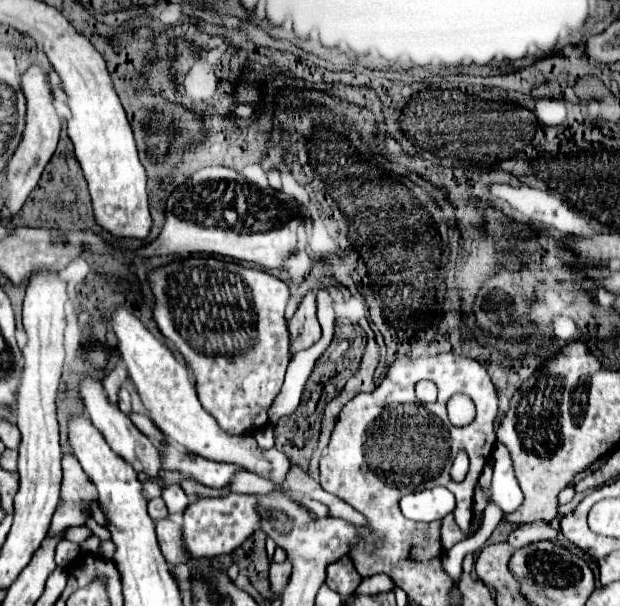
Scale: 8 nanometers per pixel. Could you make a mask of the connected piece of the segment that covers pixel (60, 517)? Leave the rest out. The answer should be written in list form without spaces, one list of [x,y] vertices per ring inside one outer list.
[[[74,455],[62,457],[62,493],[60,505],[52,517],[50,531],[58,535],[58,531],[66,531],[68,527],[86,525],[86,517],[90,515],[90,503],[98,503],[98,493],[94,491],[94,483],[86,479],[78,459]]]

